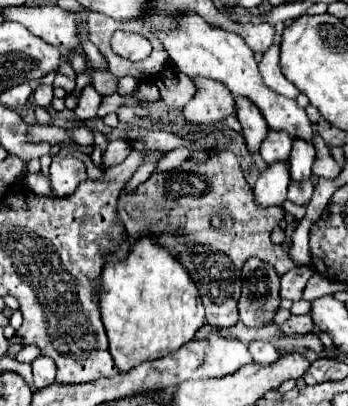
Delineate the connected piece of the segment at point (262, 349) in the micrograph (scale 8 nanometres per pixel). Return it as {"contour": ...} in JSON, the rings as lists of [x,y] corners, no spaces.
{"contour":[[[255,340],[255,342],[251,342],[251,344],[249,344],[249,352],[251,352],[253,360],[255,360],[257,364],[263,364],[263,366],[273,364],[277,358],[281,358],[282,356],[275,344],[271,344],[271,342],[263,342],[263,340]]]}

